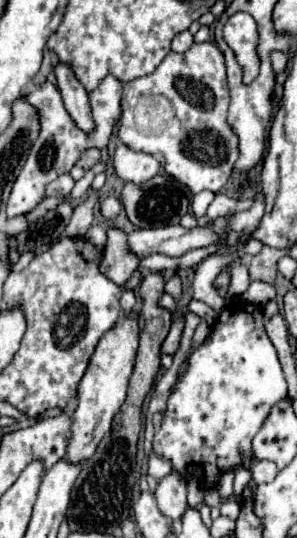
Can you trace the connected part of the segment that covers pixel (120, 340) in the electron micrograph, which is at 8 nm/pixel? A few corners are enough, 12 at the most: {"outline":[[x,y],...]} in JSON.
{"outline":[[136,313],[98,343],[78,387],[68,463],[88,461],[126,399]]}

